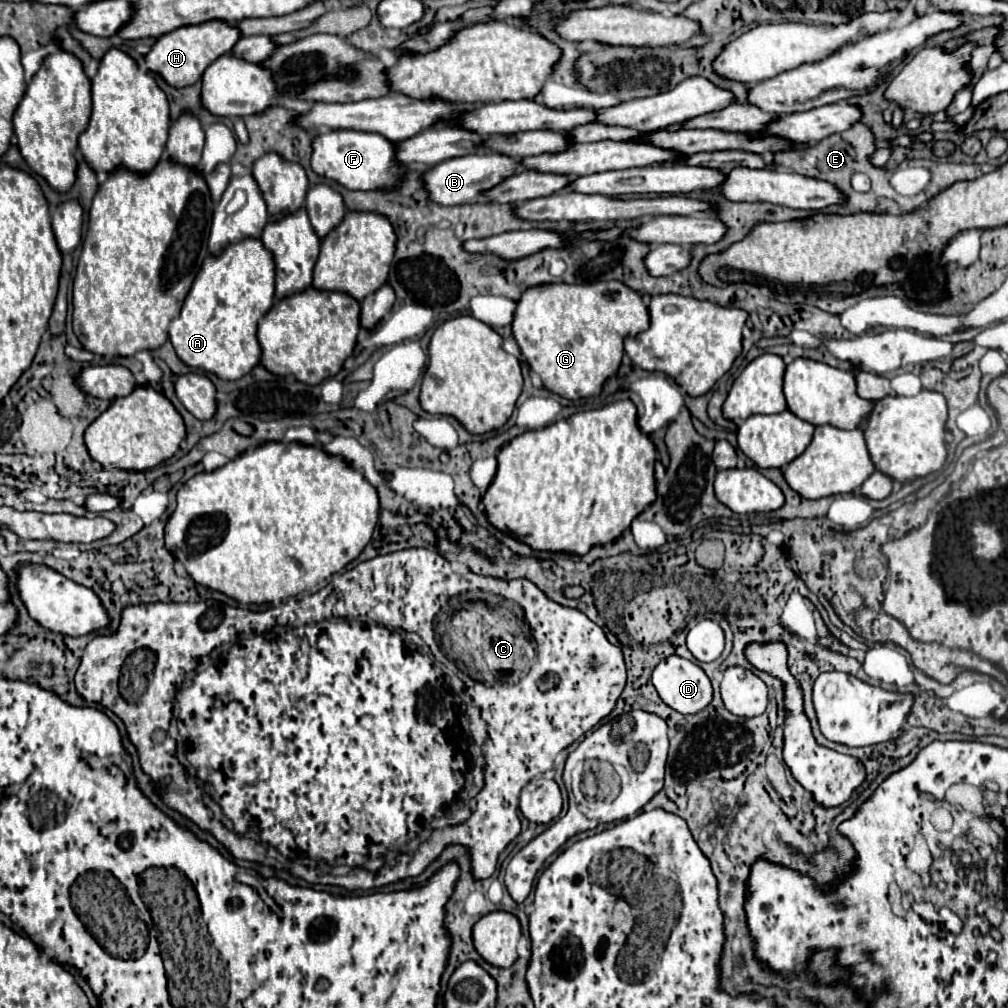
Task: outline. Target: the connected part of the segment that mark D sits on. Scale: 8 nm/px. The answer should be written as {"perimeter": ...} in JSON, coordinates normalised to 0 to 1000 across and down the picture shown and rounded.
{"perimeter":[[[672,650],[658,654],[650,662],[648,680],[658,697],[680,709],[697,705],[707,693],[705,676],[699,666]]]}

